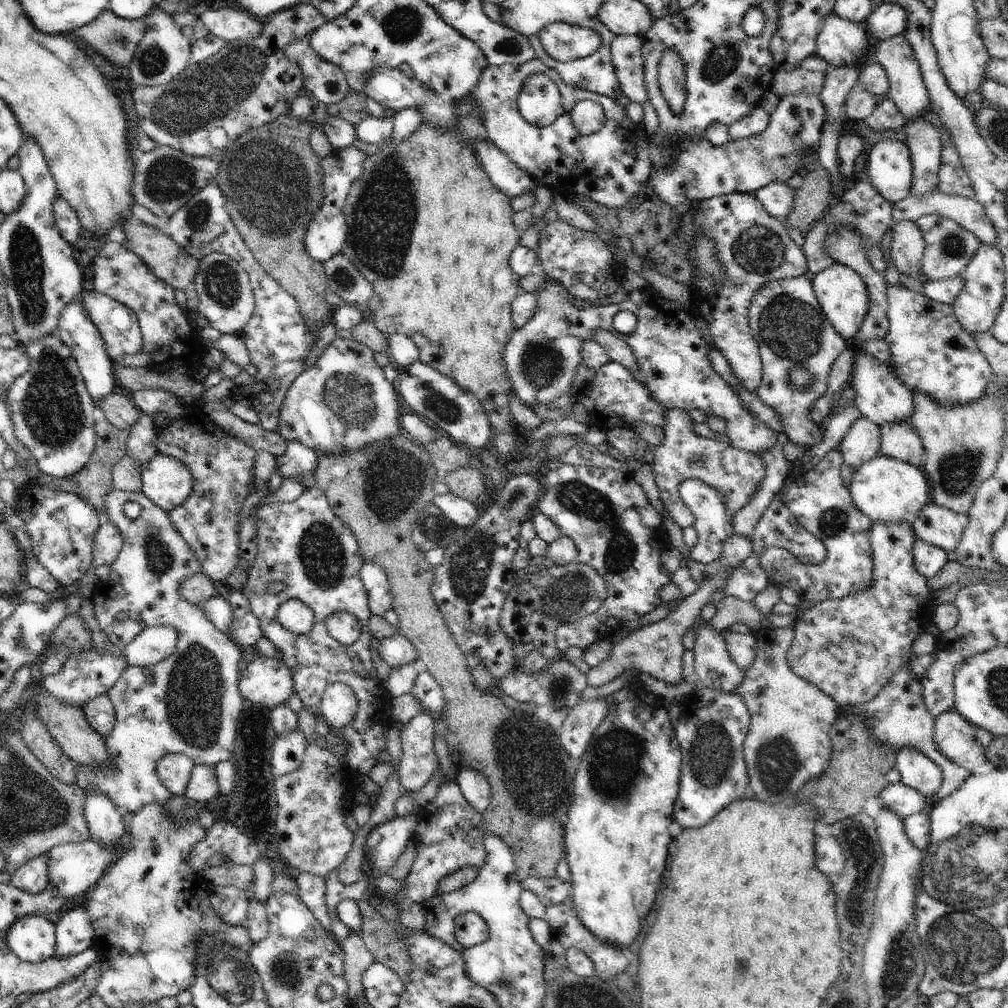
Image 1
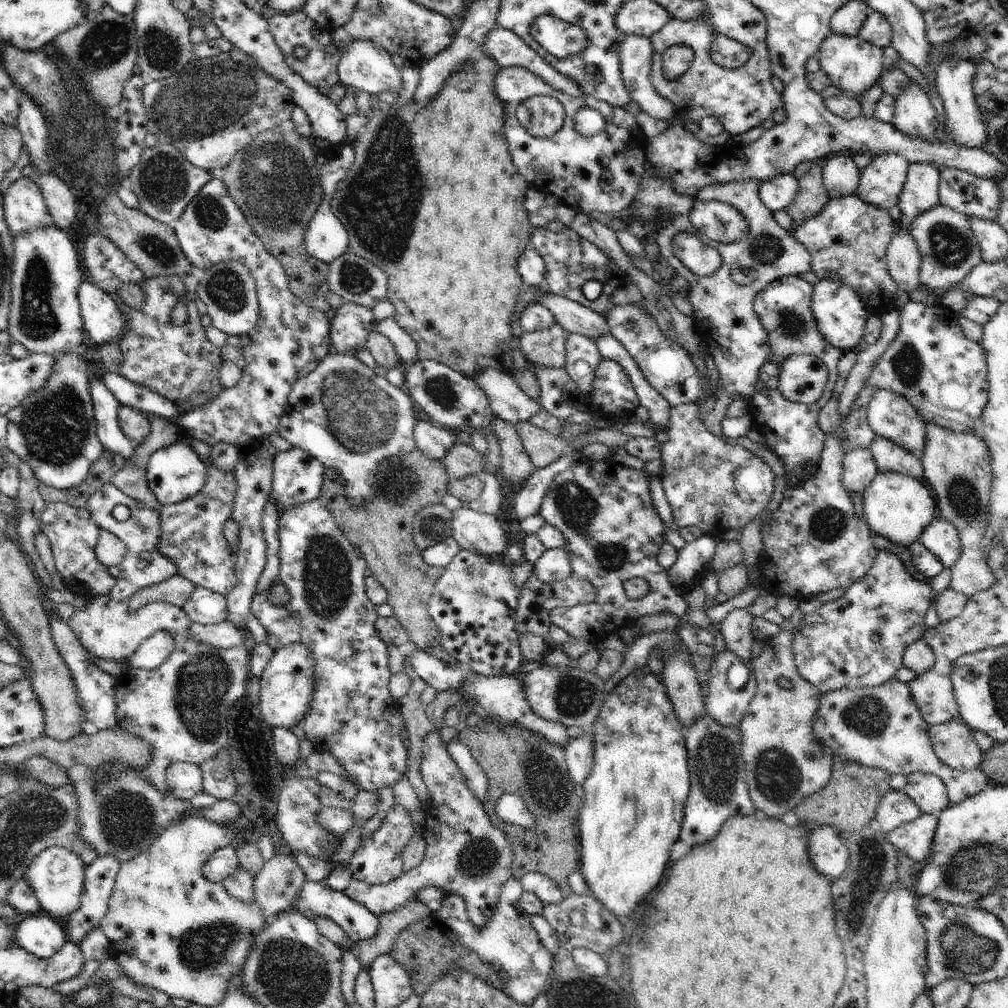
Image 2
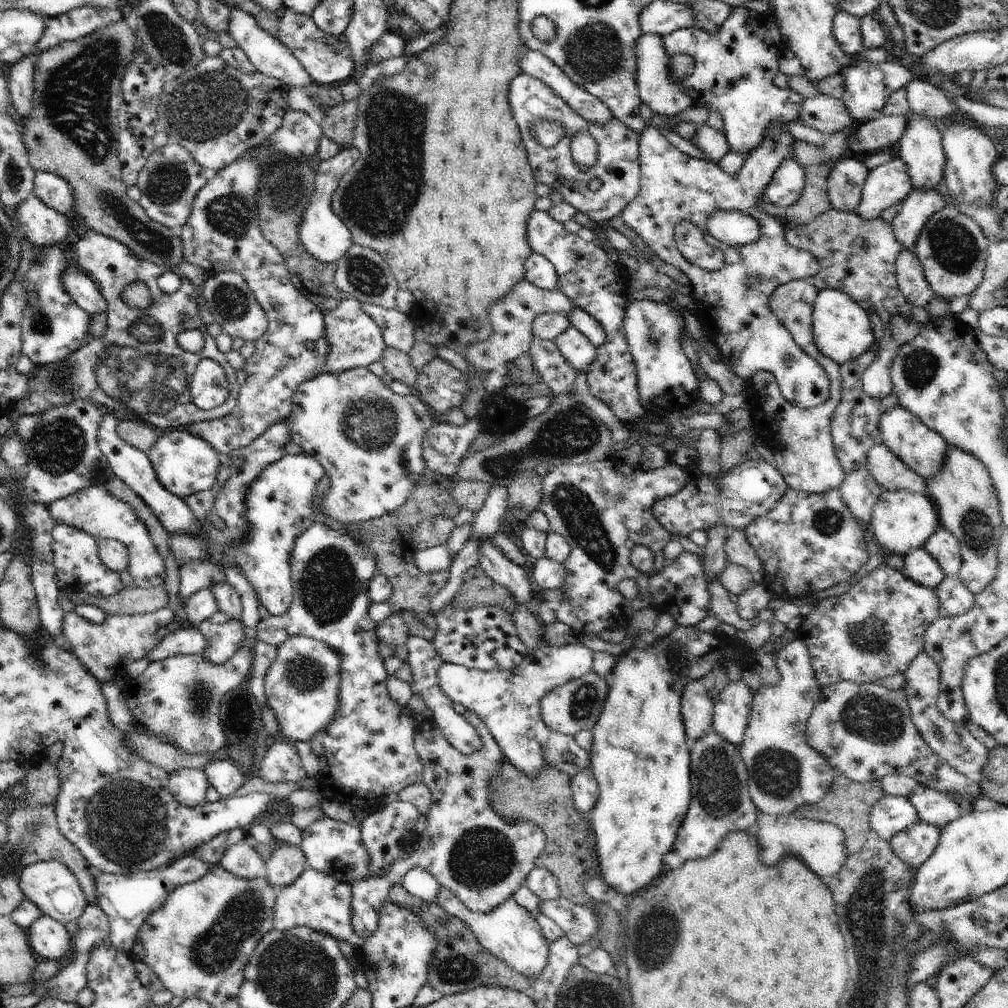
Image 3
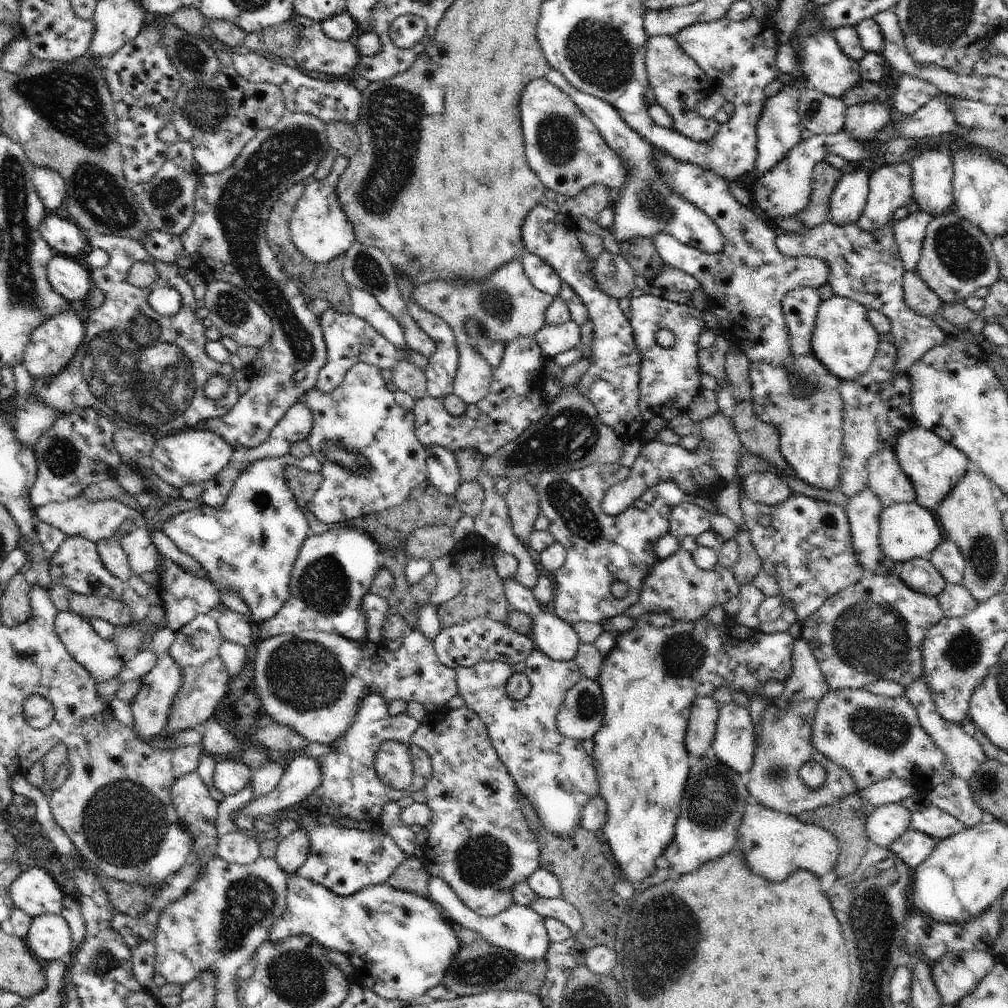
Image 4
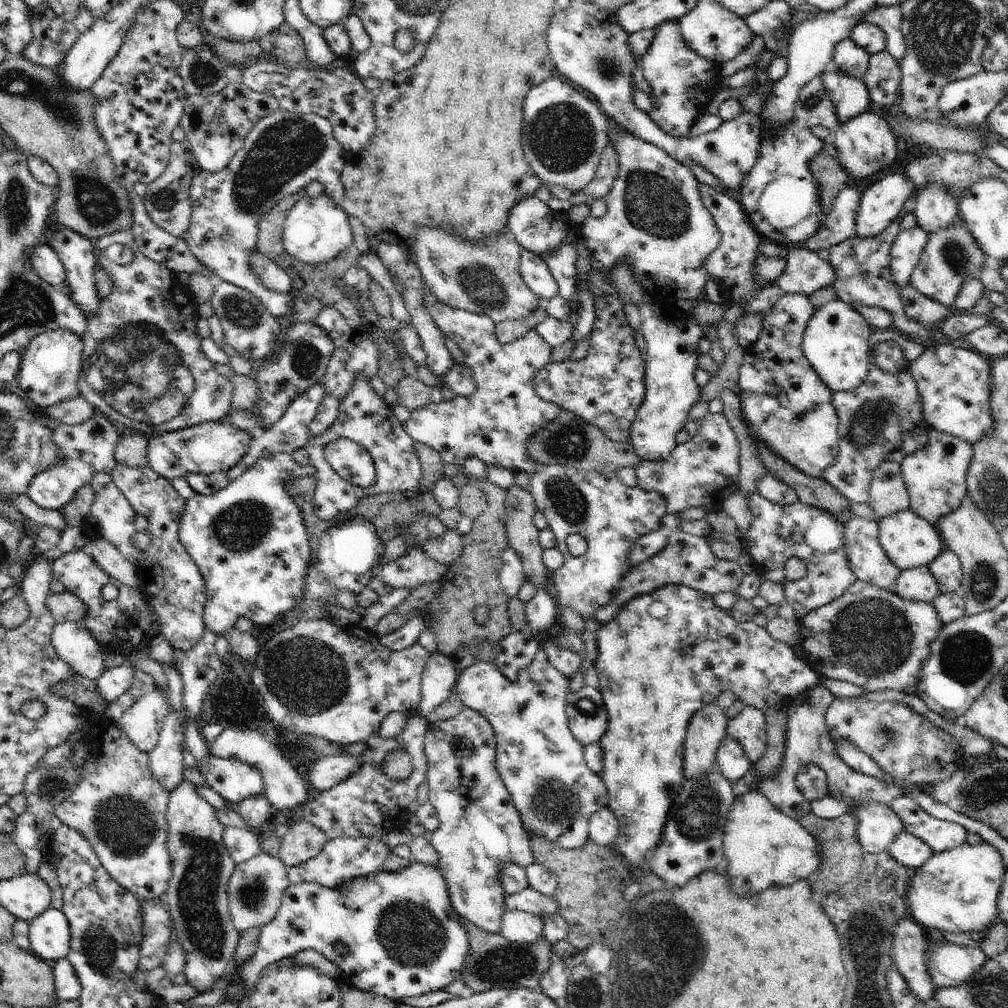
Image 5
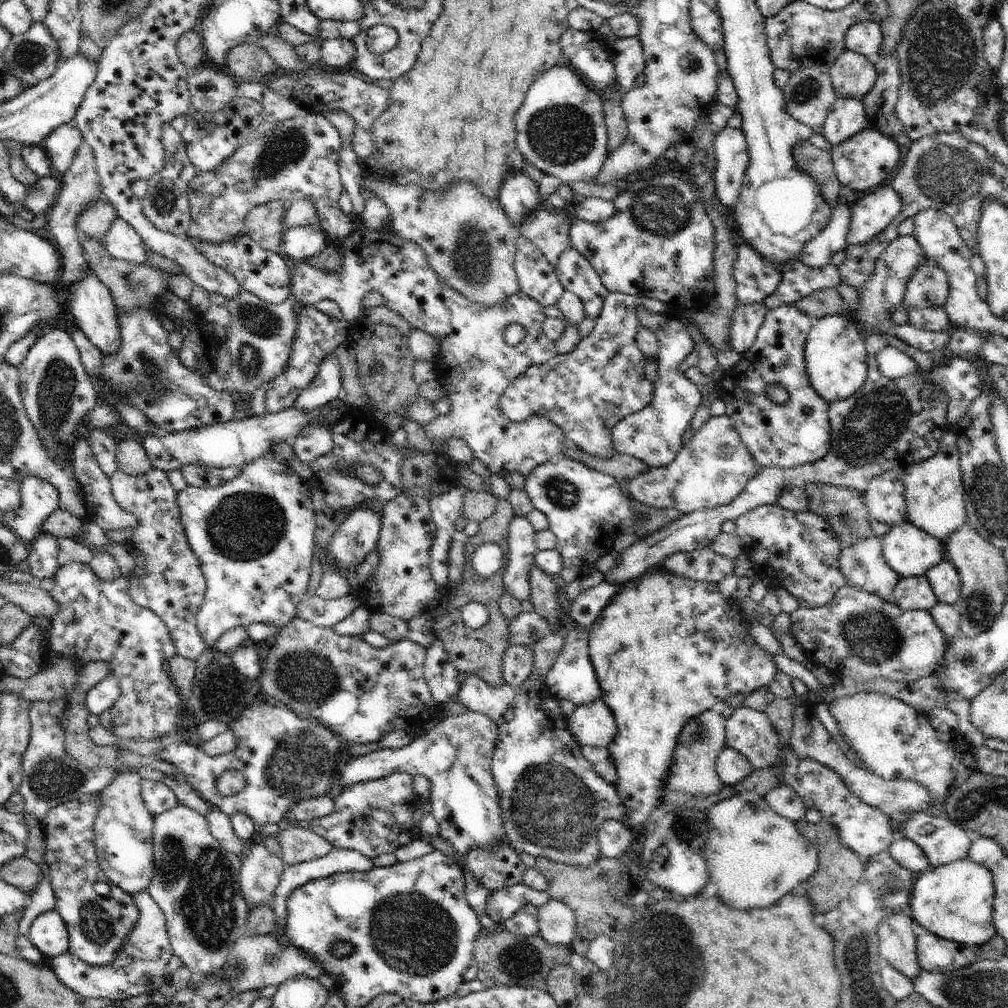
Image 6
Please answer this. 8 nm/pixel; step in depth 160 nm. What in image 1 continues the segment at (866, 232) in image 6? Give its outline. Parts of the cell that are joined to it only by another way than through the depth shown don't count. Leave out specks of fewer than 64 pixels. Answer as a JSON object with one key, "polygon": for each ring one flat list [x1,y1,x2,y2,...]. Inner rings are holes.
{"polygon":[[884,139,866,151,866,174,882,198,896,204,904,200,912,184,910,149,898,141]]}

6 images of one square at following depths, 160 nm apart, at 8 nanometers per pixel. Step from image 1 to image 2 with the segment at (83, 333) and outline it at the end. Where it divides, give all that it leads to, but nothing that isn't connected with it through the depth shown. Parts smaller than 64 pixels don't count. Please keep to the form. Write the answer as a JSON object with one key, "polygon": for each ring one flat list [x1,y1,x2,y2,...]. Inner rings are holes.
{"polygon":[[92,376,89,383,97,437,107,451,119,454,125,462,129,461,140,444,132,441,122,432,118,418,121,404,99,378,100,376]]}

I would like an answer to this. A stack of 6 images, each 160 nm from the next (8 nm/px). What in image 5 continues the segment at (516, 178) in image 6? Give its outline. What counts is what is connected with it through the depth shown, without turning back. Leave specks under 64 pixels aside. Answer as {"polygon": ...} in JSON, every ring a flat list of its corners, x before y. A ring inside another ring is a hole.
{"polygon":[[534,194,522,198,508,211,506,230,524,249,553,253,570,236,561,221,562,213,550,209]]}

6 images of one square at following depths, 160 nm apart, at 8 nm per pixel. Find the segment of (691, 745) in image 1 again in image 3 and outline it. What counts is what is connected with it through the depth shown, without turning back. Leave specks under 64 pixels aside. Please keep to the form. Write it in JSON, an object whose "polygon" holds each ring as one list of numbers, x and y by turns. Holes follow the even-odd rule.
{"polygon":[[712,729,698,739,690,754,692,800,690,810,678,830,674,852,686,860,698,860,714,854,729,833,747,831,756,822,759,810,749,795,748,771,741,753,723,741]]}

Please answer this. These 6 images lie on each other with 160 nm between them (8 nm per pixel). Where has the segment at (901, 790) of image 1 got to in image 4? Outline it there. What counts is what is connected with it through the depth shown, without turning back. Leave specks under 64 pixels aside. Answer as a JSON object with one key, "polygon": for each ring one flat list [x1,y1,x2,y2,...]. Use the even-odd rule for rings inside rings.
{"polygon":[[890,803,874,809,867,818,867,837,874,847,889,847,909,828,911,812,900,803]]}

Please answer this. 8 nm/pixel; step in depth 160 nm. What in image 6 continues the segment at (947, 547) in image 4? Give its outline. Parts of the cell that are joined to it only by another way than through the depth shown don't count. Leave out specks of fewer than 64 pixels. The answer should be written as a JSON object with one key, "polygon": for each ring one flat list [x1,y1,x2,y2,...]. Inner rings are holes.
{"polygon":[[942,559,925,577,931,584,938,603,956,605,961,593,961,577,948,559]]}

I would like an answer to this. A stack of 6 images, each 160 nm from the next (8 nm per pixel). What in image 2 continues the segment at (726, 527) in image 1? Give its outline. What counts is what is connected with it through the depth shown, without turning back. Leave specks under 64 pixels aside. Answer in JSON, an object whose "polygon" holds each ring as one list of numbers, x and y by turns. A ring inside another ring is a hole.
{"polygon":[[703,534,679,550,676,562,667,571,669,581,683,598,712,572,713,556,719,540,719,536]]}

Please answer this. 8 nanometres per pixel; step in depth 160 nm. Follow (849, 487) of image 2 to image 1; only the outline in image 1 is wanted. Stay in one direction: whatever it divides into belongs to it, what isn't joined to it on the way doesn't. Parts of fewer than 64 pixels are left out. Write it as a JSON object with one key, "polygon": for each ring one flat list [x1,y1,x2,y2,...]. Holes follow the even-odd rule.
{"polygon":[[862,416,850,428,840,442,841,453,843,454,843,465,850,466,857,471,865,462,872,460,881,447,881,426,872,422,869,418]]}

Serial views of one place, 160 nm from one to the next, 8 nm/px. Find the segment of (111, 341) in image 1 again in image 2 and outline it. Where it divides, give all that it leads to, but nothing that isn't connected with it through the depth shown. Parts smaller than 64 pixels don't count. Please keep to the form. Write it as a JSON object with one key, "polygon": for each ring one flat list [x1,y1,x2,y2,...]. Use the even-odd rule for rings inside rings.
{"polygon":[[85,280,78,286,77,297,90,343,98,346,112,339,119,342,127,331,127,320,117,302,94,283]]}

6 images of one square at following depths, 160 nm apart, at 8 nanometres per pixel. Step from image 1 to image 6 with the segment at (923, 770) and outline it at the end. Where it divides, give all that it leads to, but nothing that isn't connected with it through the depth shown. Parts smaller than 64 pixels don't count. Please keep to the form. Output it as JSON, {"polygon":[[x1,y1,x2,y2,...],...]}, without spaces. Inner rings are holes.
{"polygon":[[910,811,911,819,901,826,902,836,912,839,924,851,929,868,966,859,972,838,946,816,933,817,924,811]]}

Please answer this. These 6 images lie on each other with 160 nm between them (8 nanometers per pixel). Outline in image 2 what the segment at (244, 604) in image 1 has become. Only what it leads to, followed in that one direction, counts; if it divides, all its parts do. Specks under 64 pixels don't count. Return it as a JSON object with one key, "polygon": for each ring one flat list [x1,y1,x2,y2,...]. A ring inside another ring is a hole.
{"polygon":[[226,620,215,625,192,623,187,634,198,642,212,645,217,649,229,649,243,644,245,633]]}

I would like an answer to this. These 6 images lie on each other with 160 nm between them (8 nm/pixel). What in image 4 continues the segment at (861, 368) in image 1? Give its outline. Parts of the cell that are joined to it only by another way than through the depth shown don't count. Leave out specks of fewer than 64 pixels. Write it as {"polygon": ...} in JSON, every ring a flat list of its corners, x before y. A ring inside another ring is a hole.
{"polygon":[[922,426,907,430,896,443,897,461,903,473,910,479,916,493,916,504,927,511,935,510,942,504,943,499,966,476,968,461,964,452]]}

